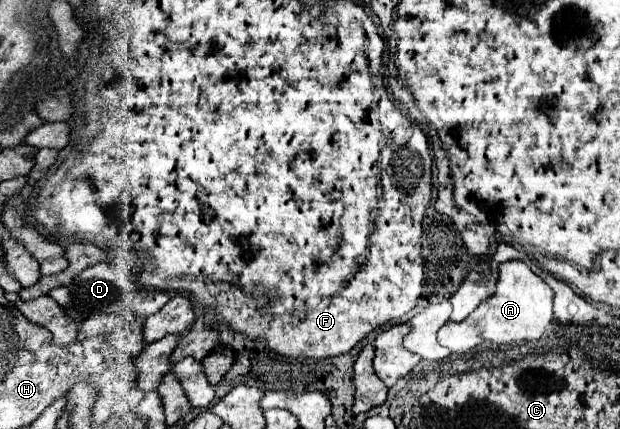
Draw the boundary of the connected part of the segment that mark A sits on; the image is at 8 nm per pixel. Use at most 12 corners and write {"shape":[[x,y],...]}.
{"shape":[[522,261],[502,263],[496,293],[438,341],[466,353],[482,341],[538,341],[552,289]]}

